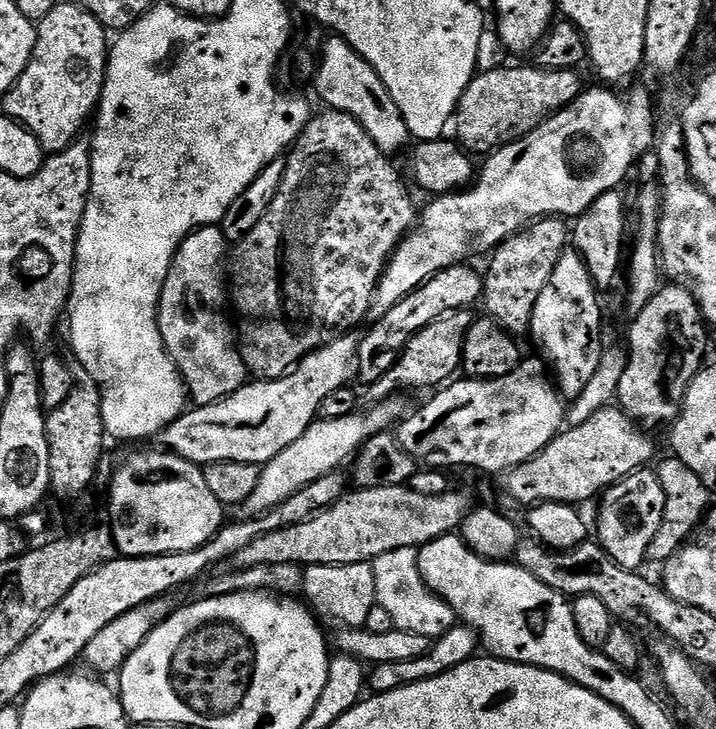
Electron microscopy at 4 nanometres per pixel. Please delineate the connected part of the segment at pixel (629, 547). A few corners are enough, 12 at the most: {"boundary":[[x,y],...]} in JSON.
{"boundary":[[632,473],[599,497],[598,543],[643,569],[662,526],[657,473]]}

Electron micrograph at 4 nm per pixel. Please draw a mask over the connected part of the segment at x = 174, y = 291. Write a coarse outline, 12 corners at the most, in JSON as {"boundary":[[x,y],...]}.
{"boundary":[[219,227],[180,244],[162,342],[197,405],[250,376]]}

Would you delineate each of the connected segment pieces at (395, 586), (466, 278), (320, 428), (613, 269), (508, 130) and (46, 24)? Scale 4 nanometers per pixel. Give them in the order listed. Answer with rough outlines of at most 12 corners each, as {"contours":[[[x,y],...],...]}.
{"contours":[[[415,548],[371,561],[394,628],[435,641],[456,611],[422,578]],[[467,263],[431,276],[363,333],[358,376],[383,378],[410,338],[471,309],[484,280]],[[400,400],[317,418],[261,467],[242,505],[261,516],[343,469],[367,440],[399,425]],[[594,198],[570,228],[571,247],[600,290],[626,262],[628,204]],[[492,68],[456,107],[459,147],[521,140],[585,91],[574,68]],[[75,2],[36,24],[3,111],[64,154],[100,106],[110,36]]]}

